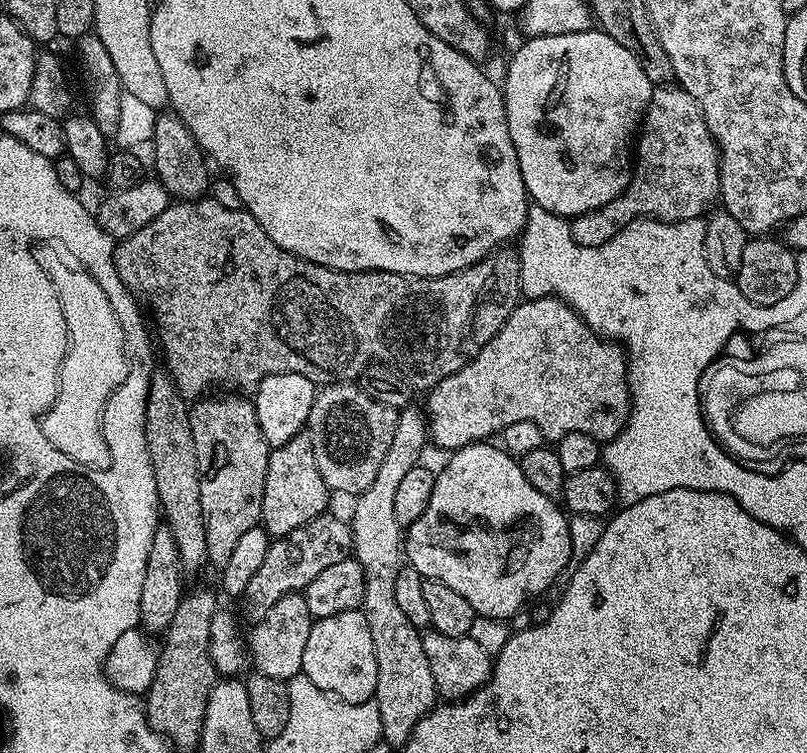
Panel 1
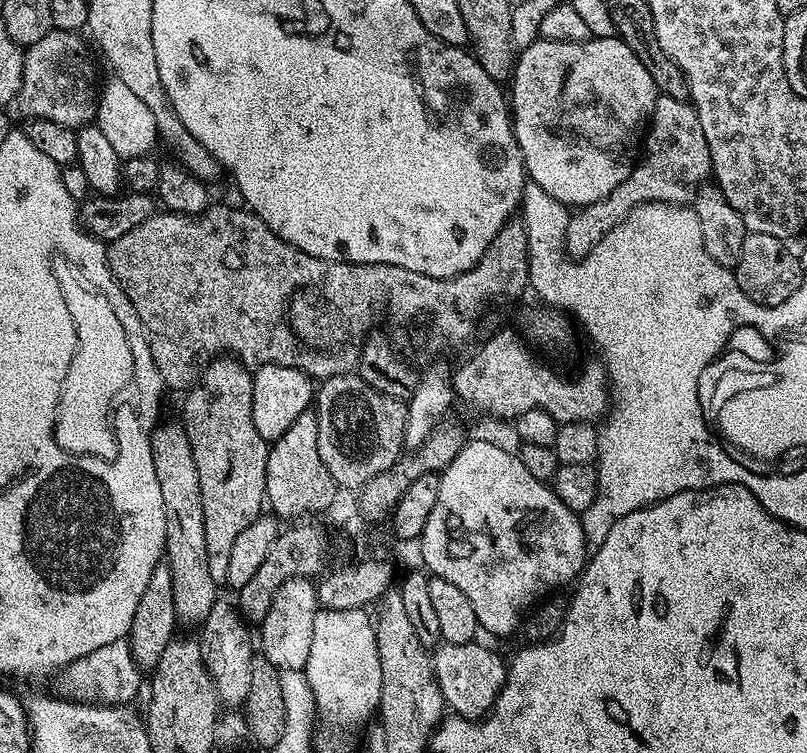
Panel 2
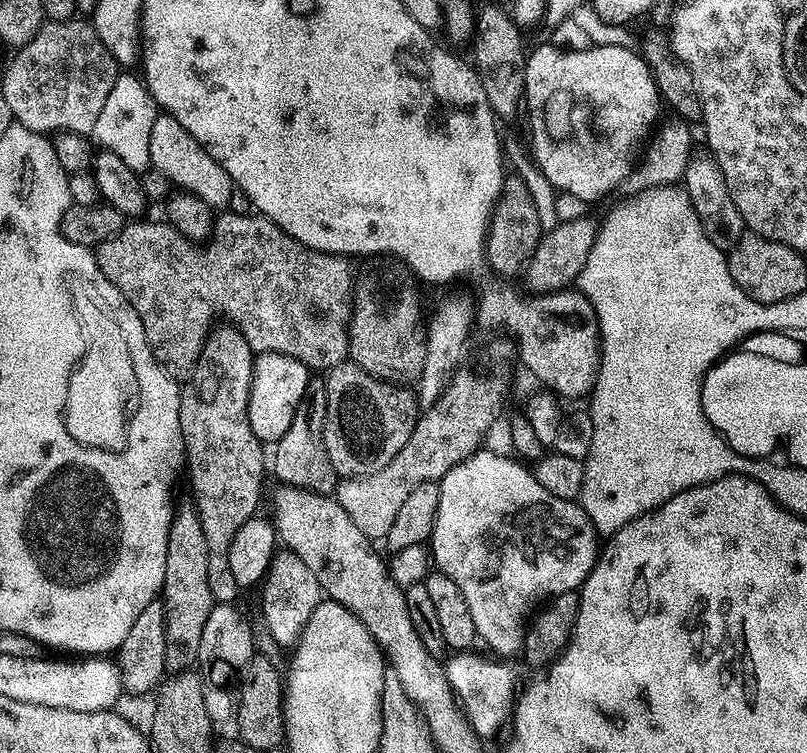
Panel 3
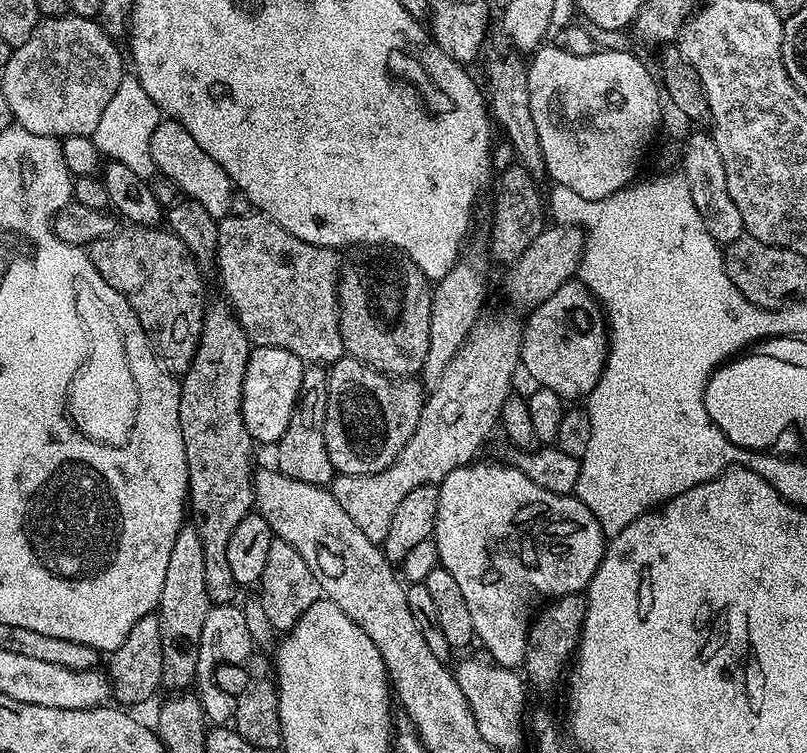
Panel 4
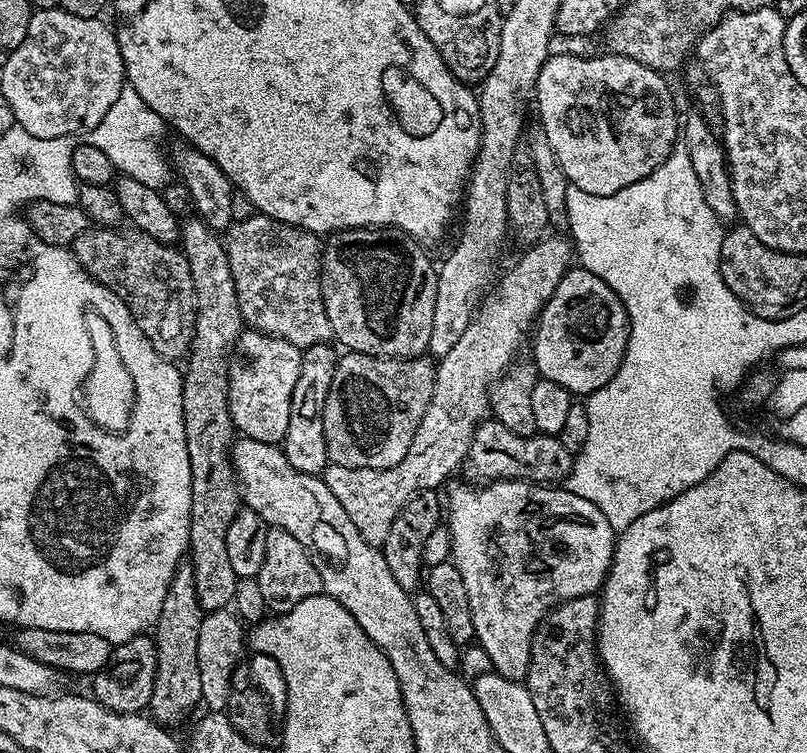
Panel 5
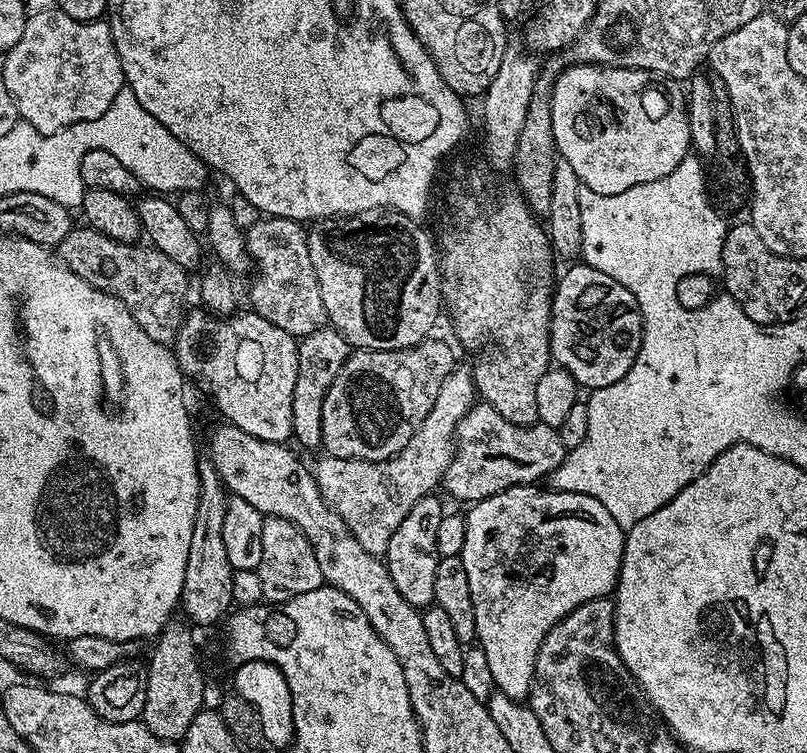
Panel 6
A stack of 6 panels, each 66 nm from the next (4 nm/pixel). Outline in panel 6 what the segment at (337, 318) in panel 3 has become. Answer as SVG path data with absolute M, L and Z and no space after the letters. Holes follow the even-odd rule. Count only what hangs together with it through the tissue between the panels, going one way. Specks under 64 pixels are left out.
M264 216L246 229L246 241L247 255L253 265L256 263L257 272L252 280L251 311L297 338L325 327L328 315L322 306L322 290L318 290L314 262L310 262L305 225L298 220ZM73 226L70 234L62 238L58 246L58 259L66 265L71 272L78 274L90 286L94 286L99 292L110 294L118 298L123 307L130 310L134 322L154 338L154 342L171 345L175 341L176 333L184 322L186 307L184 303L188 300L188 276L189 273L182 266L178 266L172 259L166 258L162 250L153 248L144 242L134 244L123 244L117 240L111 240L106 234L87 226Z

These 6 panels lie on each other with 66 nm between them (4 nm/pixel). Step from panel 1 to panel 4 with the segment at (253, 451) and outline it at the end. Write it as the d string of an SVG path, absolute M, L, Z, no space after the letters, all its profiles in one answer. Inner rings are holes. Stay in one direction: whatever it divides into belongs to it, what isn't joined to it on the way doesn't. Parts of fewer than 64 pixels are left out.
M224 302L209 303L204 310L204 329L192 364L180 380L178 418L186 450L190 520L196 525L198 538L202 538L202 554L206 557L206 590L213 605L231 604L236 600L238 586L234 582L234 574L230 571L230 562L226 559L226 546L230 542L230 534L234 534L234 529L238 527L238 522L242 522L242 518L246 518L254 508L254 441L242 418L242 394L249 351L248 335L244 333L244 328L236 319L231 307Z

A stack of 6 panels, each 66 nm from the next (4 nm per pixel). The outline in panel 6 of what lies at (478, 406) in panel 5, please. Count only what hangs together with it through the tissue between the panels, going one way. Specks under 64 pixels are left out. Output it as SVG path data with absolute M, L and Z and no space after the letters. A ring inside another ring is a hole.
M457 366L446 382L442 382L442 390L438 390L438 398L434 398L430 414L422 426L414 430L414 438L406 442L398 455L389 460L351 460L324 454L314 464L314 475L318 490L322 490L322 498L326 498L342 522L346 522L350 534L358 538L358 546L362 546L362 550L371 556L383 557L394 530L398 530L402 518L410 514L414 502L441 487L452 455L456 452L456 424L477 400L476 381L471 371L467 367Z

